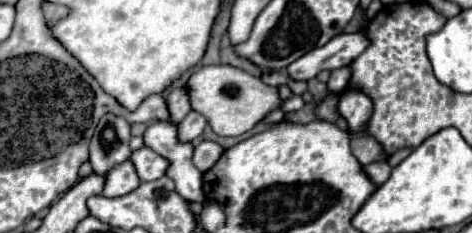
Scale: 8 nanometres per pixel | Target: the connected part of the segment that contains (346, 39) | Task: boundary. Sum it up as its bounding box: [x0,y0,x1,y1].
[288,31,366,81]

